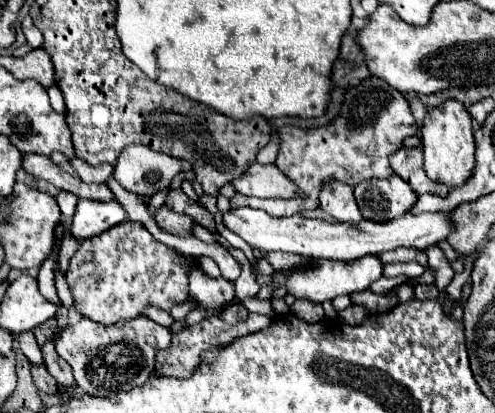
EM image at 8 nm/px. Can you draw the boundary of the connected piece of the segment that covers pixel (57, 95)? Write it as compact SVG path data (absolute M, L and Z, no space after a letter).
M52 85L52 87L48 89L48 95L50 95L50 103L52 103L52 109L54 109L54 111L58 111L58 113L64 113L64 111L66 111L66 105L64 105L64 97L62 97L62 91L60 91L56 85Z

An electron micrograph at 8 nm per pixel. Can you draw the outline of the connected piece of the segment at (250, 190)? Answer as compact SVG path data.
M256 161L250 163L250 169L246 169L246 173L238 177L238 181L232 181L232 185L238 193L260 199L290 199L296 195L296 185L292 185L276 165L260 165Z

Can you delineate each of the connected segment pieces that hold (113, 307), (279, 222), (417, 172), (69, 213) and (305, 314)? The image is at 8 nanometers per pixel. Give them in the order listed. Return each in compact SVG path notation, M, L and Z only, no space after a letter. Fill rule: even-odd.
M126 221L82 241L68 265L66 279L72 289L74 307L82 317L114 325L142 315L148 305L170 311L174 305L186 303L190 297L188 273L192 267L198 267L194 257L156 241L142 223Z
M240 207L230 209L224 215L226 227L238 233L248 245L262 249L262 251L284 251L284 253L298 253L304 257L314 259L336 259L336 261L352 261L364 255L390 251L396 247L414 247L426 249L436 245L438 241L446 239L452 231L452 223L446 213L420 213L420 215L402 215L388 223L374 223L374 221L360 221L360 223L328 223L320 219L306 219L302 215L294 217L272 217L264 211Z
M402 147L394 155L390 155L390 167L396 175L400 175L418 195L422 193L436 193L446 197L448 187L430 181L422 169L422 147Z
M60 191L58 197L56 197L60 209L62 209L62 215L64 215L64 225L70 225L72 217L74 217L74 209L78 205L78 197L74 193L68 193L68 191Z
M296 301L292 305L292 313L298 319L304 319L308 323L318 323L324 319L324 309L322 305L312 305L312 301Z

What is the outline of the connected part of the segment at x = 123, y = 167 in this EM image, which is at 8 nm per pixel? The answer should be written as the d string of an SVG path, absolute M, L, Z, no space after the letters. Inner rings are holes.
M130 145L118 155L114 177L128 191L150 197L158 189L168 187L178 173L190 170L192 166L188 161L152 151L146 145Z

